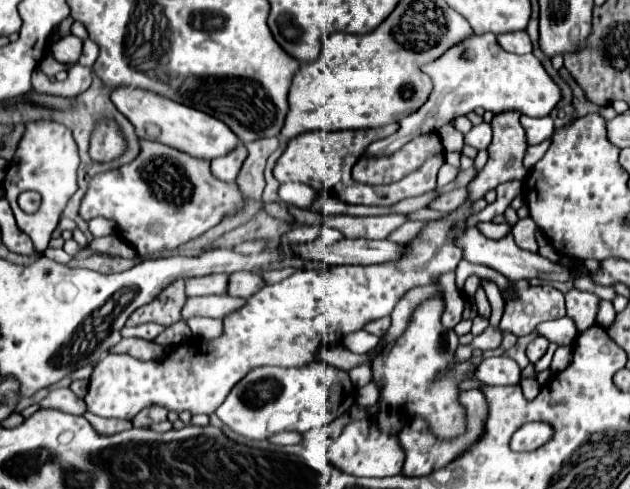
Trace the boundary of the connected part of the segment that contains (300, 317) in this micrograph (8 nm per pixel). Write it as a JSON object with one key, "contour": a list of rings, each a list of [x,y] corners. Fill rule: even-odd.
{"contour":[[[503,111],[499,115],[493,115],[491,127],[493,127],[493,141],[489,145],[489,161],[487,165],[477,173],[477,177],[467,185],[467,199],[449,215],[431,221],[425,225],[413,241],[409,241],[405,247],[405,253],[401,259],[391,263],[375,263],[375,265],[347,265],[347,267],[329,267],[327,271],[297,271],[295,275],[265,285],[261,291],[257,291],[253,297],[247,299],[247,305],[229,317],[225,317],[225,331],[219,339],[205,341],[205,339],[189,339],[173,349],[173,353],[161,361],[139,361],[131,355],[107,355],[103,361],[97,363],[97,367],[91,373],[89,379],[89,391],[85,395],[87,409],[99,417],[115,417],[115,419],[133,419],[143,407],[147,405],[163,405],[169,411],[185,411],[189,409],[195,413],[211,415],[229,395],[233,385],[241,381],[251,369],[263,367],[263,365],[279,365],[279,367],[301,367],[317,359],[319,347],[323,341],[341,341],[345,335],[363,329],[363,325],[371,319],[379,319],[391,313],[391,309],[397,305],[397,299],[405,291],[417,285],[429,285],[433,277],[439,277],[447,271],[455,271],[459,261],[463,259],[463,249],[455,247],[455,239],[465,229],[465,221],[471,215],[471,207],[477,199],[481,199],[489,189],[495,189],[499,183],[505,183],[509,179],[523,179],[523,155],[527,149],[525,131],[519,123],[521,111]]]}

